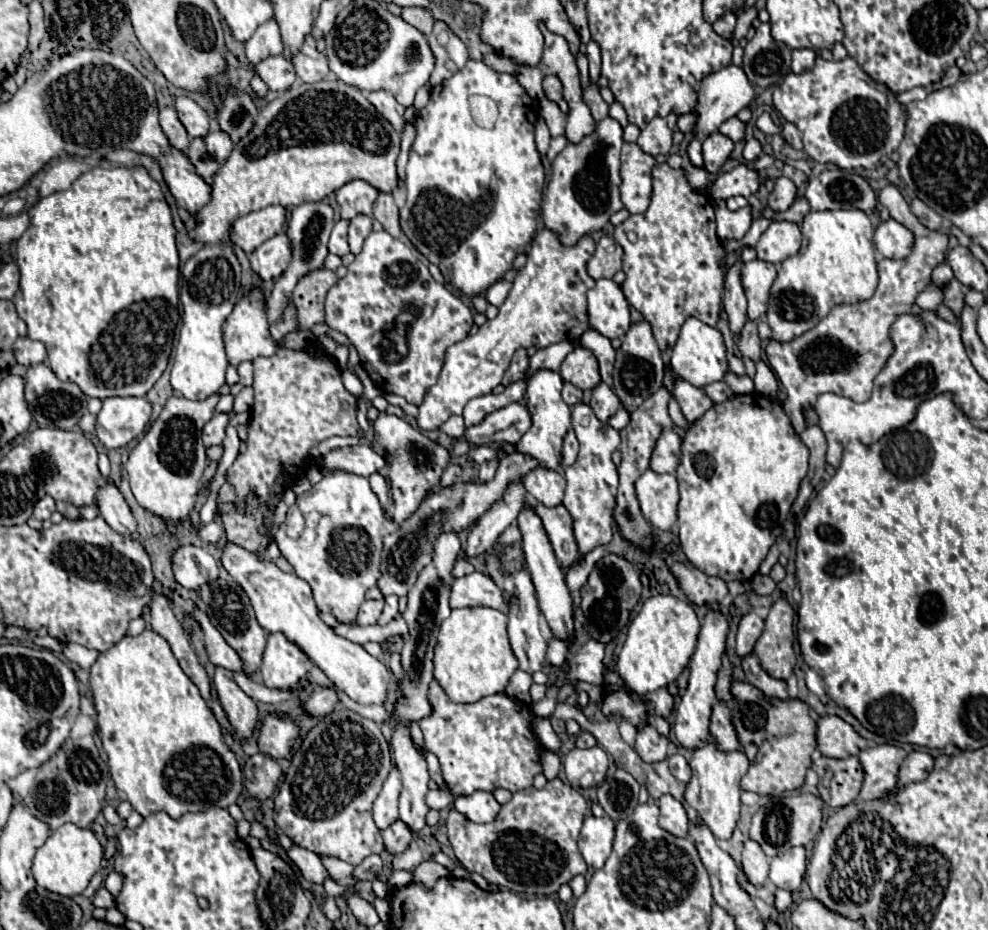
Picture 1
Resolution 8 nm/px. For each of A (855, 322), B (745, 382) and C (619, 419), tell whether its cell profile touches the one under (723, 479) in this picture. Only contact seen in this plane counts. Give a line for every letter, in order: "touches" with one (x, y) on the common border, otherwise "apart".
A: touches (790, 419)
B: touches (744, 393)
C: apart

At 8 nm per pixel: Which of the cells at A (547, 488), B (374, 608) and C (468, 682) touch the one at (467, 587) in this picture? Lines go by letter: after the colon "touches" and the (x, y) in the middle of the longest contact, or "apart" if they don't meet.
A: apart
B: apart
C: touches (480, 606)

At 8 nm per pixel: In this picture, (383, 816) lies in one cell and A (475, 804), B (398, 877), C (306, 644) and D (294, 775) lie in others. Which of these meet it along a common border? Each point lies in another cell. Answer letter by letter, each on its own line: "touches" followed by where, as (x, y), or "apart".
A: apart
B: apart
C: apart
D: touches (375, 799)

